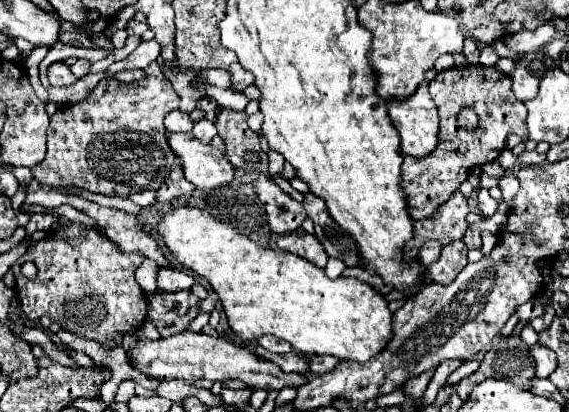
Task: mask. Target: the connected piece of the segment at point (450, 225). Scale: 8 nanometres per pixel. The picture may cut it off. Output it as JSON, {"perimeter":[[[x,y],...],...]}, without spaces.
{"perimeter":[[[456,191],[456,195],[458,197],[448,199],[432,219],[414,223],[414,239],[404,247],[404,255],[408,259],[416,257],[426,239],[438,239],[442,245],[446,245],[464,237],[464,233],[470,229],[470,223],[466,221],[468,201],[466,197],[460,197],[460,191]]]}

